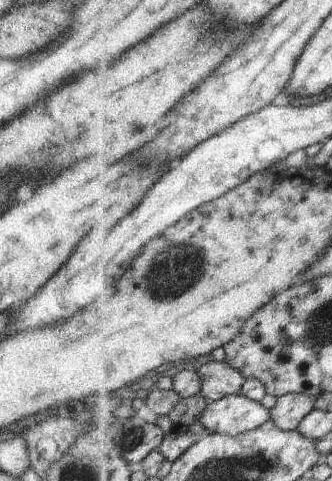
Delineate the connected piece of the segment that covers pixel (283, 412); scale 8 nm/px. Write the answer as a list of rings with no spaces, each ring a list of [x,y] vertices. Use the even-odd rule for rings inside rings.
[[[287,394],[277,399],[272,408],[272,421],[282,430],[295,431],[314,410],[316,397],[305,394]]]

